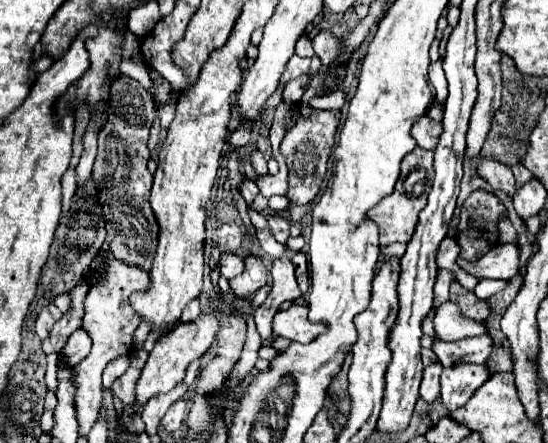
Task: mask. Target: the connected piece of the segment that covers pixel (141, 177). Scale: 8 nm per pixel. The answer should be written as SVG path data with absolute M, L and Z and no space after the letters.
M120 74L118 78L114 78L110 84L108 122L100 130L98 156L92 170L92 178L98 184L106 218L106 242L110 250L114 250L114 258L130 266L140 266L140 270L144 270L146 274L150 274L158 238L158 222L150 208L152 174L146 168L146 162L150 158L146 142L154 118L156 110L150 94L128 76Z

